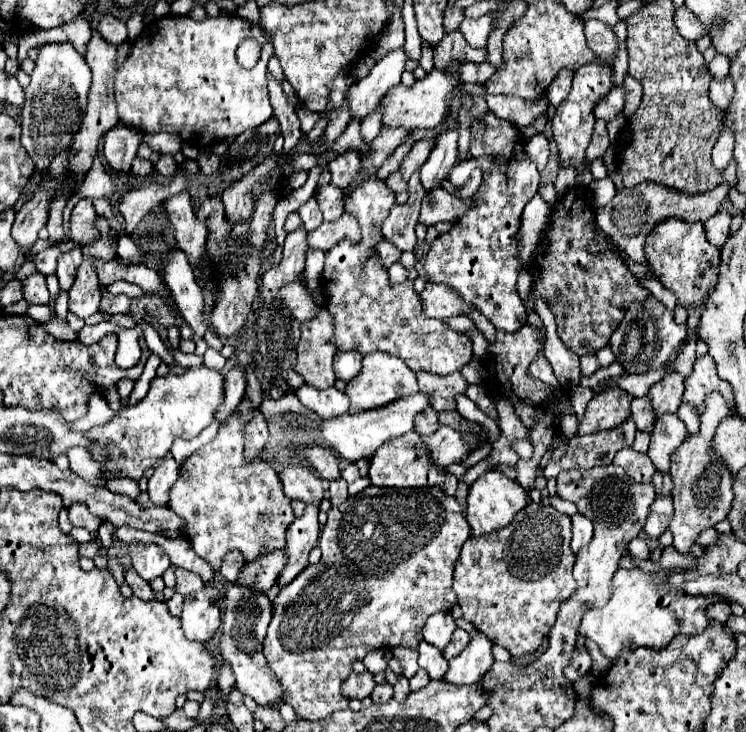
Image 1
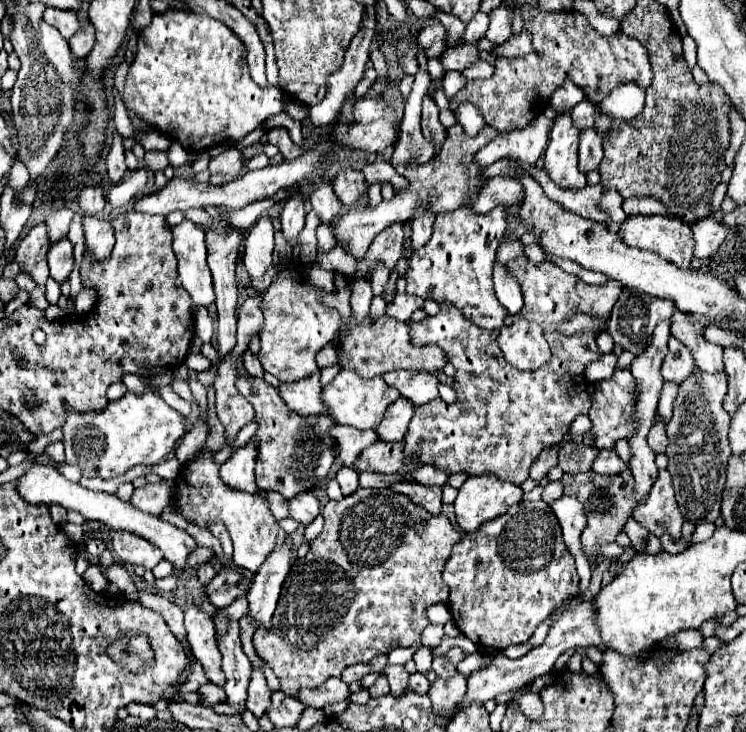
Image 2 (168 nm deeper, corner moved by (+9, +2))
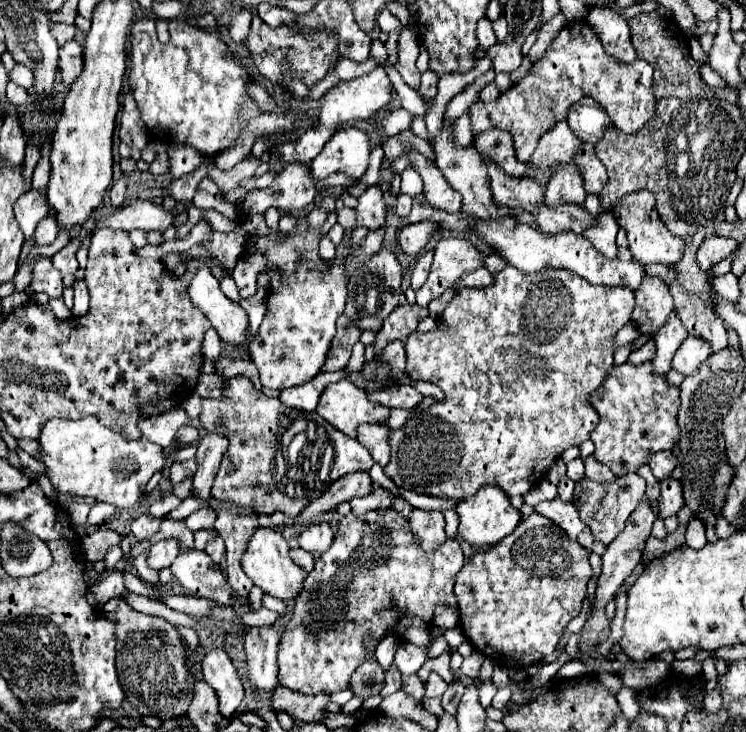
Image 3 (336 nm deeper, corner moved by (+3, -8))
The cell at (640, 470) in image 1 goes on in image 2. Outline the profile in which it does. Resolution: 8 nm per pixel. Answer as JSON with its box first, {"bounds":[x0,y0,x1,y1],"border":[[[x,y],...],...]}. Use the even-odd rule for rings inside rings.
{"bounds":[594,450,628,474],"border":[[[600,450],[598,458],[594,460],[594,472],[598,474],[620,474],[628,470],[628,464],[614,452],[614,450]]]}

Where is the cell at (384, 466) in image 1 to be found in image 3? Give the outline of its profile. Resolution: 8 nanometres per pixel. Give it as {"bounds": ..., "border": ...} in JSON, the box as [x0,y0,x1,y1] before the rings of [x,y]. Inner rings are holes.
{"bounds":[410,510,446,552],"border":[[[412,510],[410,516],[410,530],[416,536],[416,542],[420,550],[424,552],[434,552],[446,542],[446,532],[444,532],[444,516],[442,512],[422,512],[422,510]]]}

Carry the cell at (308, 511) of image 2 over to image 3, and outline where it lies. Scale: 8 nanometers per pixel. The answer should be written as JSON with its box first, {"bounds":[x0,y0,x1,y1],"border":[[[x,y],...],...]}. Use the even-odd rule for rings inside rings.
{"bounds":[298,524,334,554],"border":[[[328,524],[306,526],[298,538],[300,548],[310,554],[324,554],[332,546],[332,540],[334,540],[334,532],[330,530]]]}

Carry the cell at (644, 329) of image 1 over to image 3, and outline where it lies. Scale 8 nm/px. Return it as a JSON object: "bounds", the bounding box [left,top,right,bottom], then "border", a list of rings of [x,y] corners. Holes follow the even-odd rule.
{"bounds":[632,276,674,336],"border":[[[646,276],[642,286],[636,290],[636,310],[632,322],[640,328],[642,334],[654,336],[664,326],[672,310],[674,302],[668,286],[660,278]]]}

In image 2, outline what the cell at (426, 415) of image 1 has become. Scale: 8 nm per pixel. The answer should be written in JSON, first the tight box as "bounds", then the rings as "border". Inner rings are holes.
{"bounds":[378,396,414,442],"border":[[[400,396],[388,410],[386,410],[386,418],[382,420],[382,424],[378,424],[378,436],[380,440],[386,442],[396,442],[402,440],[408,434],[408,424],[414,416],[414,404]]]}

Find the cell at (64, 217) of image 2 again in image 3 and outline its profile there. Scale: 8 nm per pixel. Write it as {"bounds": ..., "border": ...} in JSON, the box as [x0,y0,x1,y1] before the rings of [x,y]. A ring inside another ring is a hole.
{"bounds":[32,216,58,244],"border":[[[46,216],[46,218],[42,218],[38,222],[32,240],[36,244],[52,244],[56,240],[56,236],[58,236],[58,224],[56,224],[56,220],[52,216]]]}

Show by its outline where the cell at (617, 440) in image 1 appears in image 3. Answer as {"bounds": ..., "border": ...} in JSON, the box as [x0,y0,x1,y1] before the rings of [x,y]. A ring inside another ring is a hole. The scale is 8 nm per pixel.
{"bounds":[568,458,584,482],"border":[[[578,458],[578,460],[572,460],[572,462],[568,464],[568,476],[570,476],[574,482],[580,482],[580,480],[584,478],[584,464],[582,464],[580,458]]]}

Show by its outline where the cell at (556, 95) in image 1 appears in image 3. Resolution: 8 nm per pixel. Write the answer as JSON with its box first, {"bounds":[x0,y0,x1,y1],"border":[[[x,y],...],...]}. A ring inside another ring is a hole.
{"bounds":[568,98,610,146],"border":[[[582,98],[570,108],[568,126],[576,138],[596,146],[610,128],[608,114],[592,98]]]}

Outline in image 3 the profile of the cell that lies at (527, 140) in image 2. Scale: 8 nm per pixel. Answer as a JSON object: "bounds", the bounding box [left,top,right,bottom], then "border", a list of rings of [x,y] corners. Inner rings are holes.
{"bounds":[474,128,532,178],"border":[[[492,128],[488,132],[474,136],[474,146],[486,160],[492,160],[508,176],[520,178],[522,174],[526,174],[528,168],[532,168],[530,162],[516,160],[512,148],[512,136],[508,136],[508,132],[500,128]]]}

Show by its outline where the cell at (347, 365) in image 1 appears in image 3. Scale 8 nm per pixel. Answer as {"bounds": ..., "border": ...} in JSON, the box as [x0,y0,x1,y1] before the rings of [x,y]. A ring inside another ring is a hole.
{"bounds":[324,316,360,372],"border":[[[346,316],[338,318],[338,330],[336,336],[332,338],[332,346],[328,350],[328,358],[324,362],[324,370],[328,372],[336,372],[346,368],[350,356],[352,356],[352,348],[360,338],[360,330],[356,326],[352,326],[352,322]]]}

